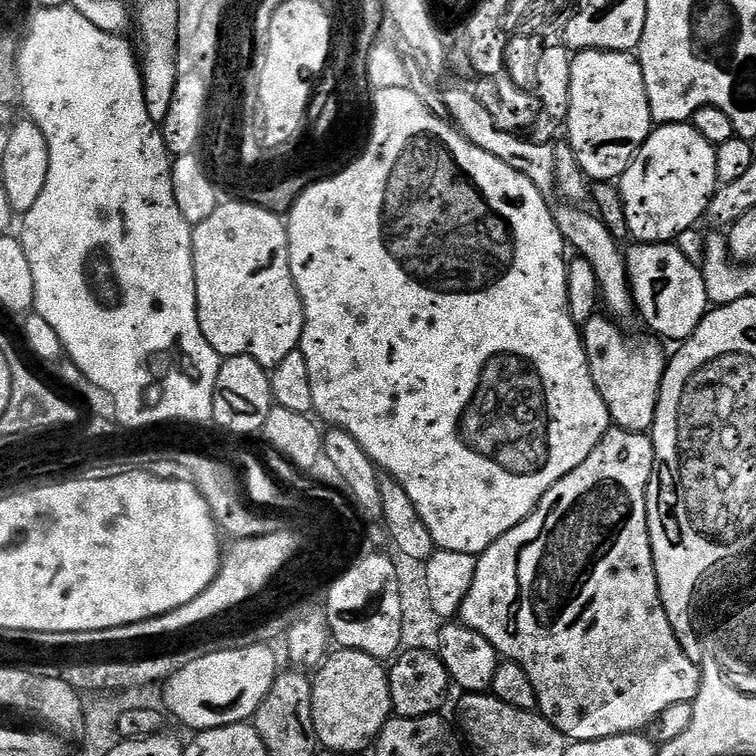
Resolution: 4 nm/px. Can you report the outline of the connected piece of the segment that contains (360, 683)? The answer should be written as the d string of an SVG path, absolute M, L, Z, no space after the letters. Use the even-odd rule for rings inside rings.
M336 650L325 659L311 677L312 714L310 728L315 739L320 740L332 752L360 752L371 745L393 715L390 686L385 665L361 652Z

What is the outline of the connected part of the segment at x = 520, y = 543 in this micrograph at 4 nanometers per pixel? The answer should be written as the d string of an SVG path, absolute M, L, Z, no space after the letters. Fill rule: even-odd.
M613 427L600 439L598 446L594 446L590 458L586 458L582 466L570 470L566 478L558 481L522 523L514 526L514 530L502 534L498 542L480 553L473 582L460 604L458 616L465 627L480 634L494 648L497 657L519 666L533 687L539 715L559 730L568 742L590 742L631 732L643 733L644 727L654 723L663 712L668 712L679 704L691 705L700 693L701 669L695 668L684 657L685 649L681 641L675 640L673 629L664 619L656 590L656 576L652 573L652 554L648 550L646 532L638 515L638 505L644 499L653 467L651 439L642 432L623 432L622 429Z

